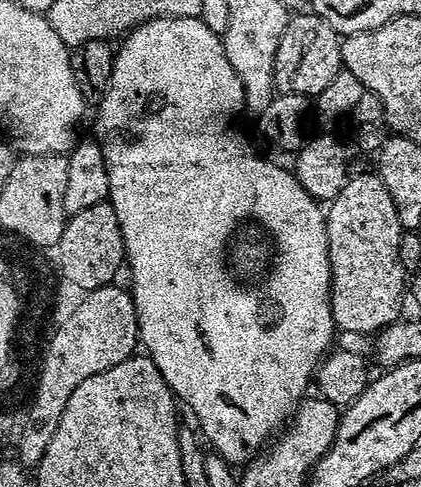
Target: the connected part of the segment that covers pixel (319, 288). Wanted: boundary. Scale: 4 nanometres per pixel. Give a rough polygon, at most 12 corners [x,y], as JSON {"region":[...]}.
{"region":[[198,17],[93,138],[139,342],[226,463],[332,350],[320,200]]}

